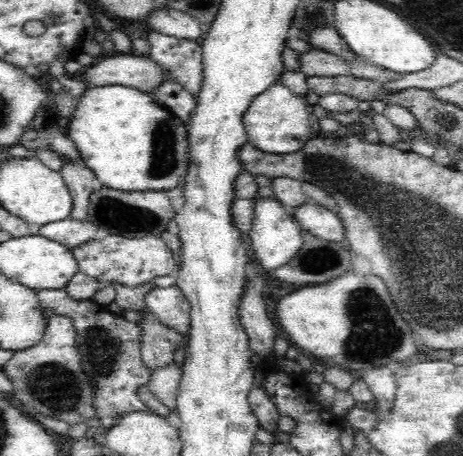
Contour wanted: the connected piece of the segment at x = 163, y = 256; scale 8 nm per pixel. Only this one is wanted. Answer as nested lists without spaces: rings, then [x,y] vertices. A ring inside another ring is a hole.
[[[108,234],[104,239],[90,240],[78,247],[70,249],[78,269],[86,275],[104,284],[122,284],[138,287],[144,283],[152,283],[156,277],[175,275],[176,261],[166,243],[157,235],[134,235],[128,238],[122,234]]]

